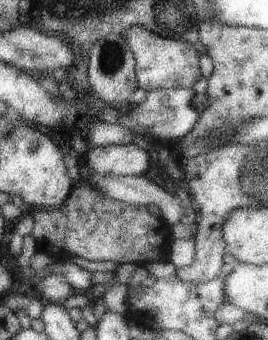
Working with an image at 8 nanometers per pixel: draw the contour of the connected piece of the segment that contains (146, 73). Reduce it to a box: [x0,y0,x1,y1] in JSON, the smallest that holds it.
[124,26,201,92]

